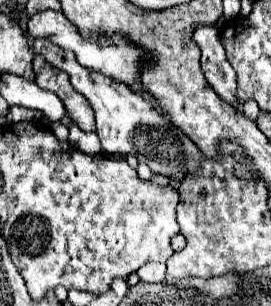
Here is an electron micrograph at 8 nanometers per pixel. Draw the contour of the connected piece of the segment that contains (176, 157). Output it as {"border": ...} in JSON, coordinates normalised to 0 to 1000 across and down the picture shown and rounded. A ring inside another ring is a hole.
{"border":[[[129,127],[122,160],[129,173],[166,180],[166,193],[196,219],[240,232],[262,252],[262,278],[328,324],[358,382],[358,441],[373,454],[380,493],[454,500],[454,507],[483,500],[513,520],[513,533],[550,539],[565,565],[616,572],[624,585],[646,592],[668,592],[683,572],[742,552],[749,507],[727,487],[727,474],[668,422],[653,422],[594,363],[579,363],[557,343],[557,330],[542,330],[520,304],[491,297],[476,278],[446,265],[417,265],[410,252],[365,232],[292,212],[269,167],[218,160],[173,127]]]}

